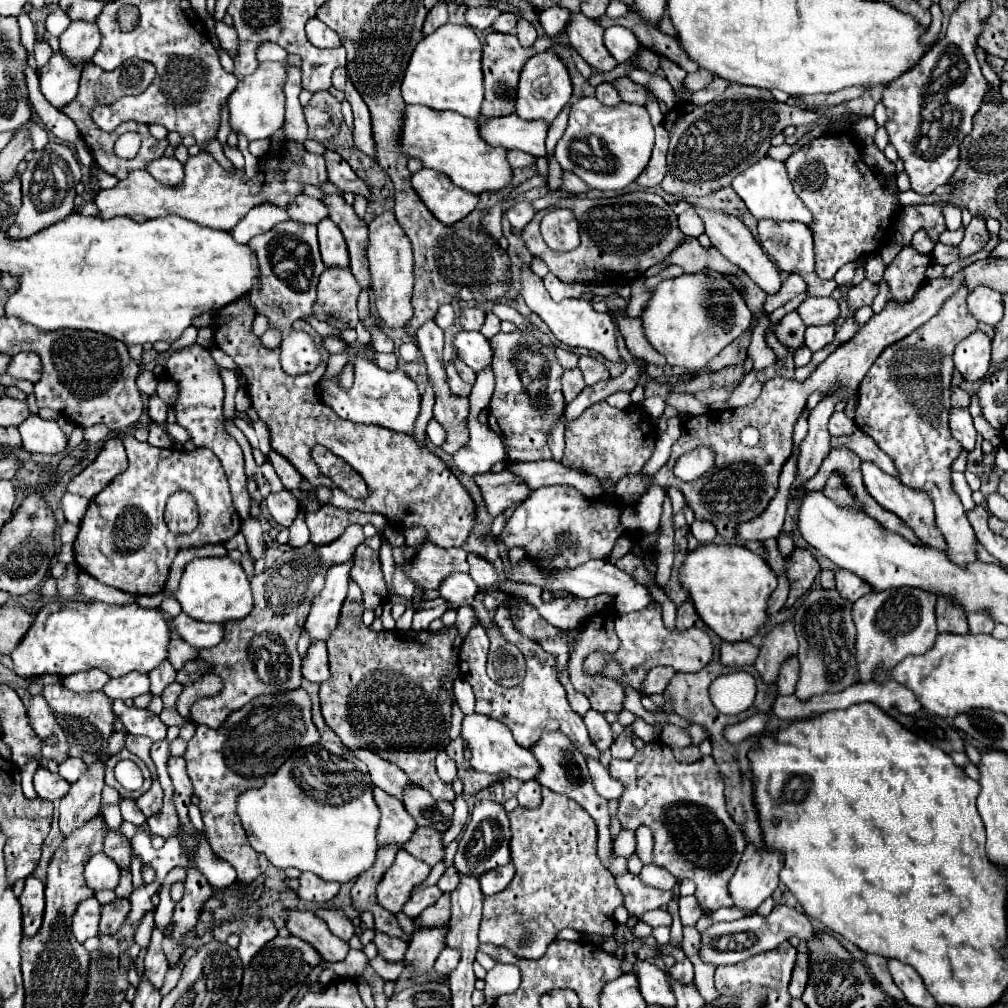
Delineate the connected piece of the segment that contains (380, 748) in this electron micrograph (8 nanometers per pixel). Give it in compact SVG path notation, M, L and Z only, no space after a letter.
M350 580L340 620L326 642L332 676L320 686L322 718L350 750L368 748L376 752L402 768L412 784L426 788L436 800L452 802L454 790L438 778L434 758L452 720L452 694L446 690L446 702L440 702L438 696L442 678L458 674L458 658L452 652L458 630L452 626L438 634L426 630L374 632L362 622L360 594L358 584Z

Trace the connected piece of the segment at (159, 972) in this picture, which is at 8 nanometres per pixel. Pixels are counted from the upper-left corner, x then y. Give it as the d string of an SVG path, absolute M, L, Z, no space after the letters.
M154 928L152 932L152 940L150 940L150 948L148 948L148 954L144 956L144 974L146 978L150 980L150 984L160 990L162 988L162 982L164 982L164 974L168 970L168 962L166 962L166 956L162 952L162 934L158 928Z

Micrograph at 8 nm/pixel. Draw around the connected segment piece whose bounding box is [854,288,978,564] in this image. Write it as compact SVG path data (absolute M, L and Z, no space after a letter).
M960 288L942 310L916 328L906 338L886 346L874 360L872 368L864 376L858 388L856 426L868 434L880 450L884 450L896 462L900 480L904 486L922 490L930 496L936 508L936 526L946 538L946 552L950 560L958 564L976 560L976 534L966 518L966 510L952 488L952 462L962 452L958 440L954 440L948 416L950 416L950 380L954 372L952 354L960 340L970 336L978 328L978 320L966 306L966 288Z

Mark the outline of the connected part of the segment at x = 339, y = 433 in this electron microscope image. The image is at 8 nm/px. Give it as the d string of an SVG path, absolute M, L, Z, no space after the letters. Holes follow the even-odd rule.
M242 298L240 302L234 302L230 306L226 306L224 310L220 310L222 316L232 316L230 322L226 322L222 328L216 328L214 332L214 342L216 346L226 352L242 370L242 374L246 376L248 384L246 384L246 392L258 412L258 416L266 422L268 430L270 430L270 440L272 440L272 448L276 452L280 452L284 458L288 458L294 468L314 486L310 490L310 496L316 494L316 488L320 486L328 486L332 490L332 498L330 504L336 508L348 508L348 510L360 510L360 512L380 512L382 516L386 516L392 524L398 524L402 530L420 526L426 530L426 538L424 542L432 542L440 548L452 548L452 546L462 546L466 542L466 538L470 536L474 524L476 524L476 506L474 500L470 496L470 492L462 486L462 482L452 474L452 470L436 456L432 454L426 446L420 446L412 436L406 434L398 434L398 432L390 432L386 428L374 428L374 426L366 426L366 424L354 424L350 420L342 420L332 408L328 408L326 404L322 404L322 400L318 398L316 392L316 384L318 378L324 374L326 370L326 362L328 360L328 352L322 344L316 344L320 354L322 354L322 364L306 374L306 376L288 376L284 374L284 370L280 368L280 352L270 352L260 344L260 338L256 338L252 334L252 320L254 320L254 310L250 308L250 298ZM316 444L326 446L328 450L332 450L336 456L340 456L342 460L346 460L352 468L358 470L358 474L364 478L364 482L368 484L368 498L366 500L354 500L350 496L344 496L344 492L340 492L338 488L334 490L330 486L330 480L326 476L322 476L318 472L318 466L314 464L310 452Z

